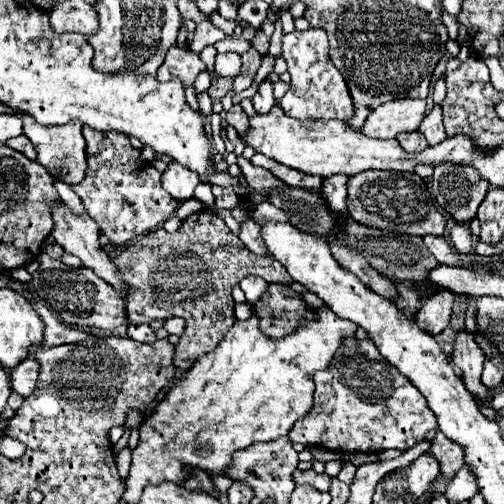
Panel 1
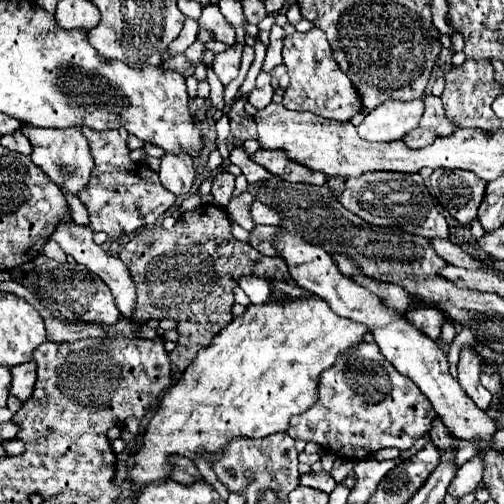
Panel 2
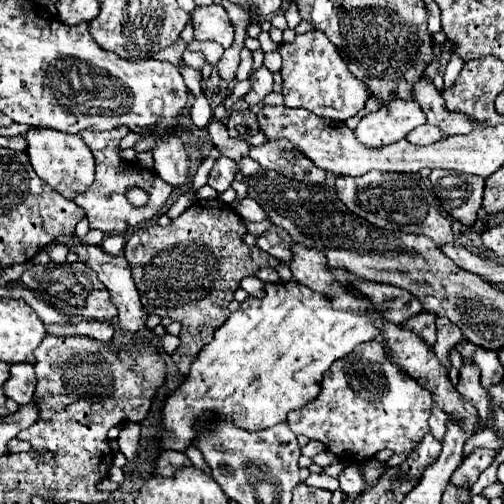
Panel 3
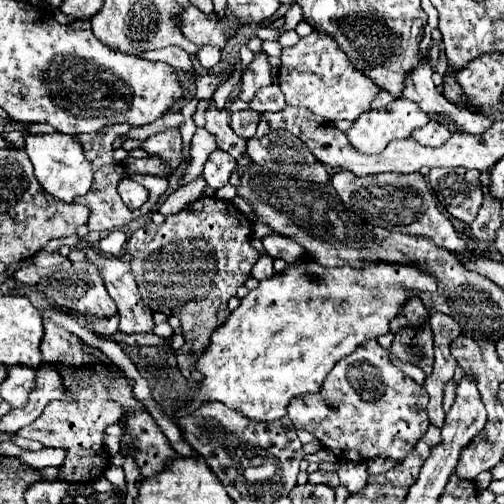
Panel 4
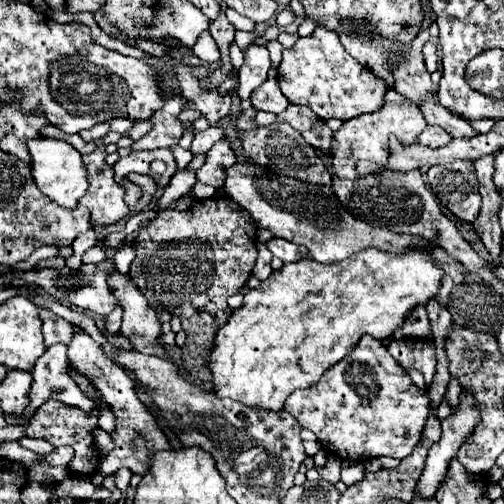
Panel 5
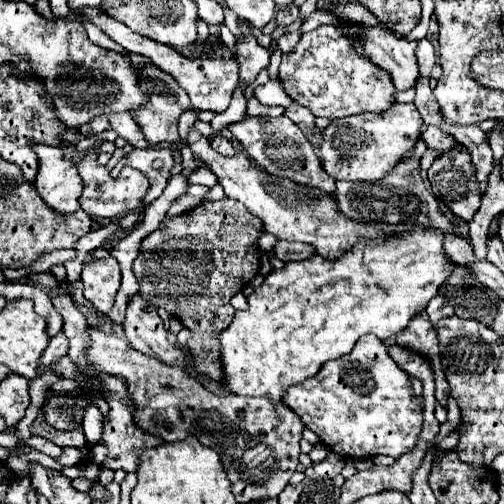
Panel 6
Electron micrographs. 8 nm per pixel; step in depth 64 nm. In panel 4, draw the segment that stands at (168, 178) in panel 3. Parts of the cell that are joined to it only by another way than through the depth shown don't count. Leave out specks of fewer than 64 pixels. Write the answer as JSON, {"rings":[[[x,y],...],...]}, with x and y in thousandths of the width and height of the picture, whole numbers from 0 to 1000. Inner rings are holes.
{"rings":[[[345,254],[337,262],[317,262],[294,278],[286,278],[282,298],[290,298],[302,310],[317,310],[325,325],[337,329],[333,353],[349,345],[349,337],[361,329],[361,274],[357,258]]]}

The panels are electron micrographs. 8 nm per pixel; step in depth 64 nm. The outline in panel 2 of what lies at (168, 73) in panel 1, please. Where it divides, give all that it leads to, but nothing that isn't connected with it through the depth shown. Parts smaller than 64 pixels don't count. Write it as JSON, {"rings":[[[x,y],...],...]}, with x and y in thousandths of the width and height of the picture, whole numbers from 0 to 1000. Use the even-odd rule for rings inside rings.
{"rings":[[[345,107],[345,111],[337,111],[333,119],[325,119],[321,131],[333,135],[333,139],[349,139],[349,143],[357,143],[361,151],[381,151],[381,147],[385,147],[385,135],[389,135],[365,107]]]}

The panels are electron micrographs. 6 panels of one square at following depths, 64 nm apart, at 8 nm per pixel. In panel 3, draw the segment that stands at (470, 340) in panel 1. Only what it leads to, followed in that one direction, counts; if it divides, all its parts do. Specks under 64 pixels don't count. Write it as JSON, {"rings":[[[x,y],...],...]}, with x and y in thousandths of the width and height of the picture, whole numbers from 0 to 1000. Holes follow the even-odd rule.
{"rings":[[[921,714],[917,730],[913,730],[913,754],[909,754],[905,774],[913,778],[917,790],[933,794],[948,810],[948,821],[952,821],[956,833],[968,829],[968,821],[972,821],[972,798],[968,798],[972,782],[952,762],[952,730],[944,730],[944,722],[929,722]]]}

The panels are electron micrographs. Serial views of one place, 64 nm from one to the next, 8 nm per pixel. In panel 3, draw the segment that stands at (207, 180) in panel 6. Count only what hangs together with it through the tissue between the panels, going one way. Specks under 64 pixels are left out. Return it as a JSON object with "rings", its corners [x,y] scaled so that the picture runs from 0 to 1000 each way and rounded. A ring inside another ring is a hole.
{"rings":[[[437,310],[417,341],[417,353],[413,353],[413,365],[433,381],[448,381],[460,361],[464,361],[464,345],[468,345],[468,321],[460,321],[456,313],[448,310]]]}

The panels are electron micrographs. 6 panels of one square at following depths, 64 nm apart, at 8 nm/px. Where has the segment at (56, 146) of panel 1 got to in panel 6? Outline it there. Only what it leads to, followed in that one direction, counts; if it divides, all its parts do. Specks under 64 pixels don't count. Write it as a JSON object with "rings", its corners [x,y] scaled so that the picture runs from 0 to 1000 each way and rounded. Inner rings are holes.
{"rings":[[[63,286],[79,317],[79,333],[71,345],[71,377],[87,393],[87,401],[123,425],[143,425],[159,417],[155,393],[163,381],[163,357],[151,325],[127,313],[127,302],[111,290]]]}

